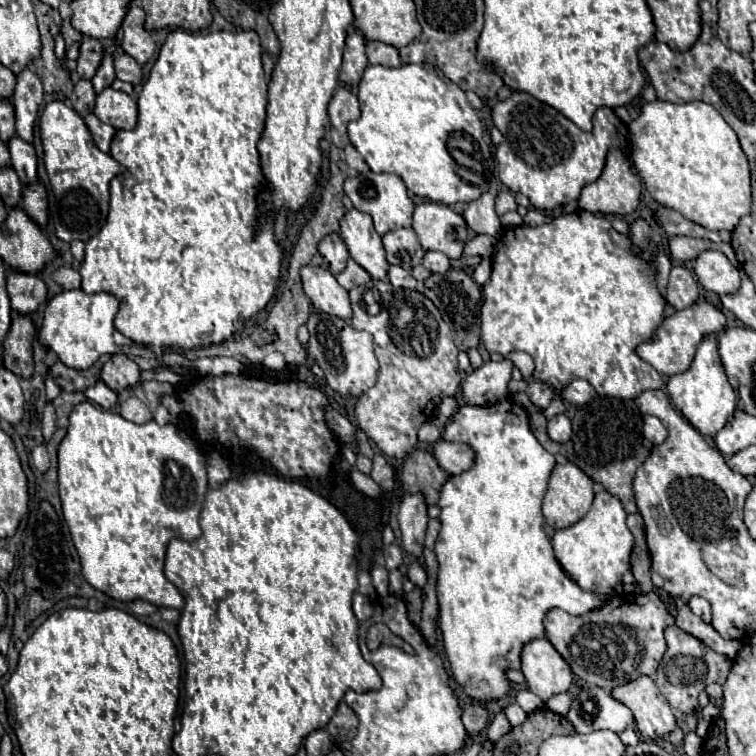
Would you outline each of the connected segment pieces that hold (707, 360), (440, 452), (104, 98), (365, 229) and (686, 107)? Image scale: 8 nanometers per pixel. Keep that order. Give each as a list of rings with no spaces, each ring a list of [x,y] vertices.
[[[703,339],[701,343],[697,343],[697,353],[695,353],[691,367],[681,375],[669,377],[667,393],[669,393],[671,401],[675,403],[677,411],[681,411],[681,415],[701,435],[713,437],[713,435],[717,435],[717,431],[721,431],[721,427],[725,427],[725,423],[729,421],[729,417],[735,411],[735,391],[727,381],[725,369],[721,367],[721,359],[719,359],[715,341]]]
[[[439,439],[431,447],[431,455],[449,475],[459,475],[473,465],[473,453],[469,447],[465,447],[465,443],[447,443]]]
[[[107,87],[97,95],[93,113],[115,129],[133,129],[137,125],[137,103],[123,91]]]
[[[355,207],[345,211],[339,221],[339,235],[345,241],[349,255],[365,267],[373,279],[387,279],[389,263],[385,259],[381,235],[377,235],[373,219],[367,213],[357,211]]]
[[[657,99],[643,105],[639,116],[628,124],[628,130],[633,163],[655,201],[679,211],[685,219],[711,231],[733,231],[739,219],[751,213],[751,179],[747,157],[741,151],[735,131],[713,105],[703,101],[675,105]]]

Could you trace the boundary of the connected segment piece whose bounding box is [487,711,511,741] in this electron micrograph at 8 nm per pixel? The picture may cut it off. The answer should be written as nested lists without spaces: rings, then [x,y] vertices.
[[[501,711],[501,715],[497,715],[497,717],[495,717],[495,721],[491,723],[491,727],[487,729],[487,731],[489,731],[489,739],[491,739],[491,741],[497,741],[497,739],[499,739],[503,733],[507,733],[509,729],[511,729],[511,725],[507,723],[505,713]]]

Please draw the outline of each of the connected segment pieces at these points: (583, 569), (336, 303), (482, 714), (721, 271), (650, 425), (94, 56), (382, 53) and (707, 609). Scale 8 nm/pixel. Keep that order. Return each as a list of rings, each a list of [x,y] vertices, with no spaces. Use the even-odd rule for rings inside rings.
[[[601,491],[595,495],[591,509],[587,511],[587,515],[581,521],[577,521],[575,525],[571,525],[567,529],[555,531],[555,535],[551,539],[555,557],[581,589],[607,595],[613,591],[613,587],[617,583],[621,583],[623,573],[629,571],[633,535],[631,535],[625,519],[627,519],[627,513],[625,513],[621,501],[615,495]]]
[[[301,267],[301,283],[305,295],[311,299],[317,311],[349,319],[351,317],[351,303],[347,291],[337,283],[333,273],[323,267]]]
[[[475,701],[463,709],[463,727],[469,735],[481,733],[487,727],[487,719],[489,719],[489,711],[479,701]]]
[[[705,251],[695,259],[695,275],[699,283],[717,295],[737,293],[741,287],[741,273],[729,263],[721,251]]]
[[[645,417],[645,425],[643,425],[643,435],[653,443],[659,445],[667,439],[667,429],[665,425],[657,419],[657,417]]]
[[[83,37],[79,57],[77,57],[77,69],[75,69],[77,77],[93,79],[93,75],[97,73],[99,63],[101,63],[101,57],[103,57],[101,41],[97,41],[93,37]]]
[[[367,41],[367,57],[371,65],[383,65],[383,67],[399,67],[399,51],[391,45],[385,45],[381,41]]]
[[[693,597],[693,599],[689,601],[689,609],[691,609],[697,617],[701,617],[705,623],[711,623],[711,605],[709,605],[709,601],[705,601],[703,597]]]

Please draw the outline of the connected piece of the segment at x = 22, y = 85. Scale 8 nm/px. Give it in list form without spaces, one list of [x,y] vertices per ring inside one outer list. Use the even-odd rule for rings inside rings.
[[[25,69],[17,75],[13,107],[17,119],[17,137],[27,143],[33,143],[33,127],[39,113],[39,103],[43,101],[43,85],[37,73]]]

